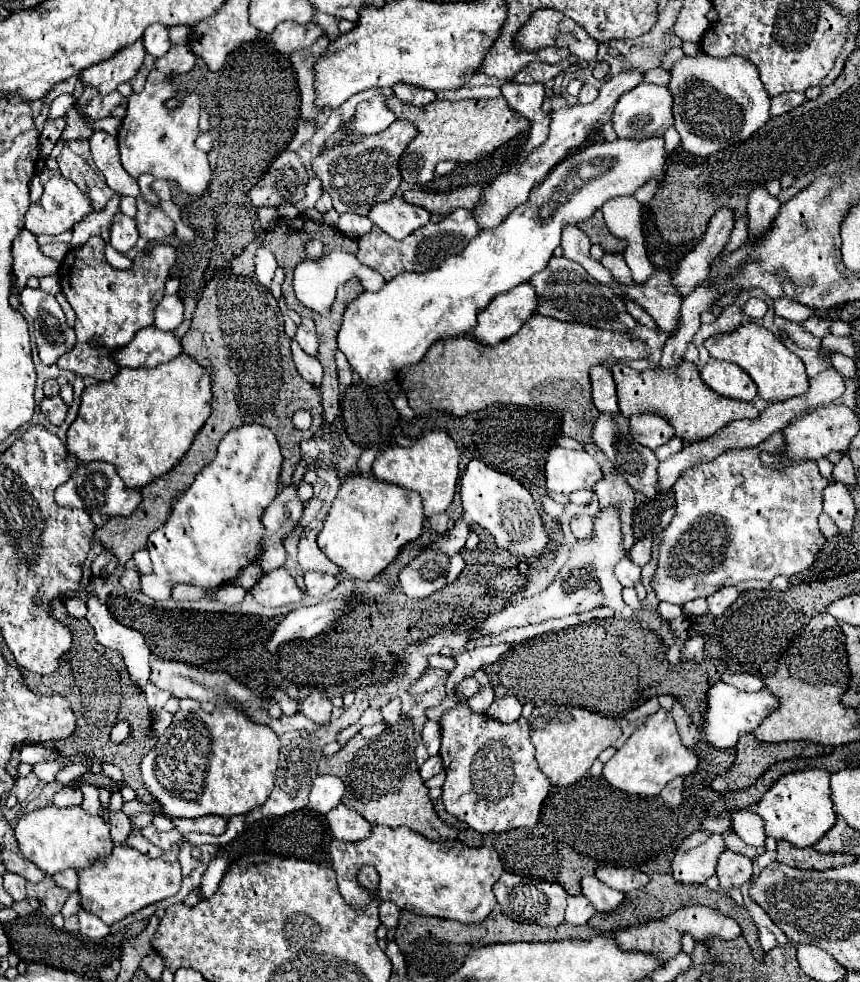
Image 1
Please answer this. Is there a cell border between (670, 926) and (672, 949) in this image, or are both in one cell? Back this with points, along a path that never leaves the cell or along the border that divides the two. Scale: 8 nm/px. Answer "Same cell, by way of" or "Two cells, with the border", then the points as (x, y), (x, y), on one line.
Same cell, by way of (673, 938)

